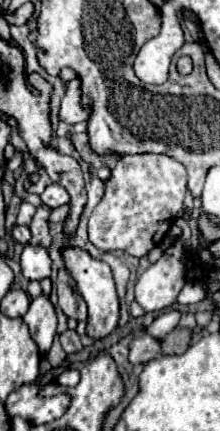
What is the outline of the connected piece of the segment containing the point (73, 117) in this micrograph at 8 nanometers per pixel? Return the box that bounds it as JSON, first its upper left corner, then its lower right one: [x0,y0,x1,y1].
[59,79,89,123]

